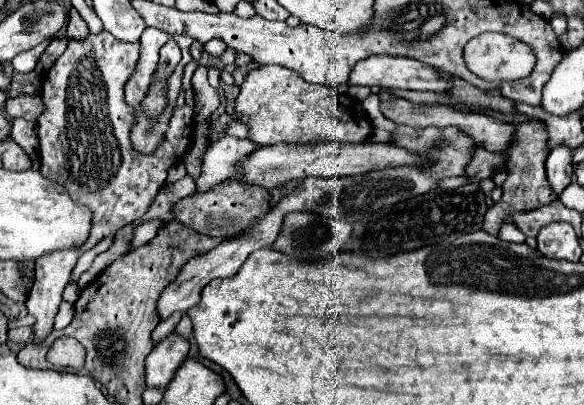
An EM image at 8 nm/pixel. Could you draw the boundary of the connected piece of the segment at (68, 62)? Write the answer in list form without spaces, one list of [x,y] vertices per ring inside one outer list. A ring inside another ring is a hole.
[[[102,30],[98,34],[88,34],[84,40],[70,40],[68,48],[62,52],[62,56],[54,62],[54,66],[46,72],[42,82],[42,102],[44,112],[38,116],[38,140],[40,140],[40,174],[48,180],[64,186],[70,194],[70,198],[76,204],[84,204],[92,210],[92,230],[84,244],[68,250],[56,250],[56,254],[48,254],[36,262],[36,284],[32,286],[32,292],[26,300],[28,314],[36,318],[32,330],[34,340],[38,346],[48,336],[48,330],[54,330],[54,318],[58,314],[58,306],[62,302],[62,292],[66,284],[70,282],[72,268],[76,266],[76,260],[90,248],[94,248],[98,242],[102,242],[106,236],[114,234],[118,228],[132,224],[134,220],[142,218],[150,204],[154,202],[160,188],[166,184],[166,172],[172,164],[180,162],[184,154],[188,152],[188,146],[192,142],[194,132],[194,88],[192,88],[192,74],[198,68],[196,60],[190,60],[185,67],[182,77],[182,88],[178,96],[178,108],[174,110],[170,118],[168,134],[152,154],[136,154],[136,150],[130,150],[130,108],[124,102],[124,84],[128,82],[134,64],[138,60],[140,42],[116,42],[108,30]]]

